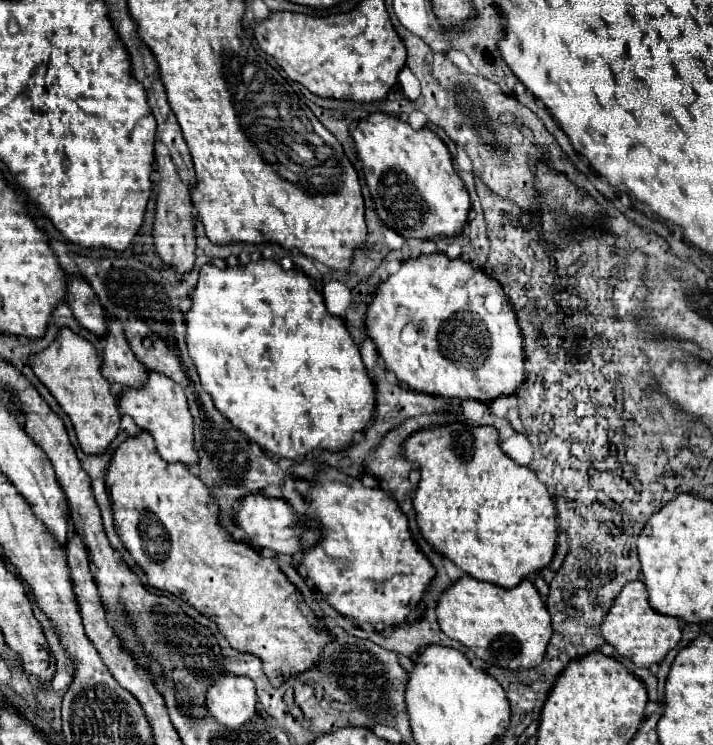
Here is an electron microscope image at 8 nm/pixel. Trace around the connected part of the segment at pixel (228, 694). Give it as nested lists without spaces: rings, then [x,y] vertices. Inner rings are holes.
[[[223,674],[221,680],[209,684],[205,706],[209,714],[229,726],[239,728],[249,722],[257,710],[257,692],[255,684],[245,676]]]

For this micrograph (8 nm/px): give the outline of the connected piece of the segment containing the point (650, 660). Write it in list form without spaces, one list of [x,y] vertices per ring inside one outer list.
[[[641,580],[629,582],[621,590],[619,598],[615,600],[609,614],[603,620],[601,632],[603,632],[605,640],[611,646],[615,646],[615,650],[621,656],[629,658],[639,668],[649,668],[653,664],[659,664],[667,656],[667,652],[673,650],[681,640],[679,620],[659,614],[647,604],[647,588],[643,588]]]

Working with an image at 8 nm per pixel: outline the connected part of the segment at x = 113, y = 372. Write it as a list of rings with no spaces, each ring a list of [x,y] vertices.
[[[109,318],[109,334],[103,338],[103,376],[111,382],[119,382],[123,386],[143,386],[147,380],[149,368],[145,364],[139,364],[135,360],[135,354],[131,352],[123,324],[115,318]]]

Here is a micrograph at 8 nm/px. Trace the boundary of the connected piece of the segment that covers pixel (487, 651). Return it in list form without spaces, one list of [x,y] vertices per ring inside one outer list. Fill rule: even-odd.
[[[463,576],[441,594],[437,618],[447,636],[471,648],[487,664],[513,672],[539,666],[553,634],[547,606],[529,580],[507,590]]]

